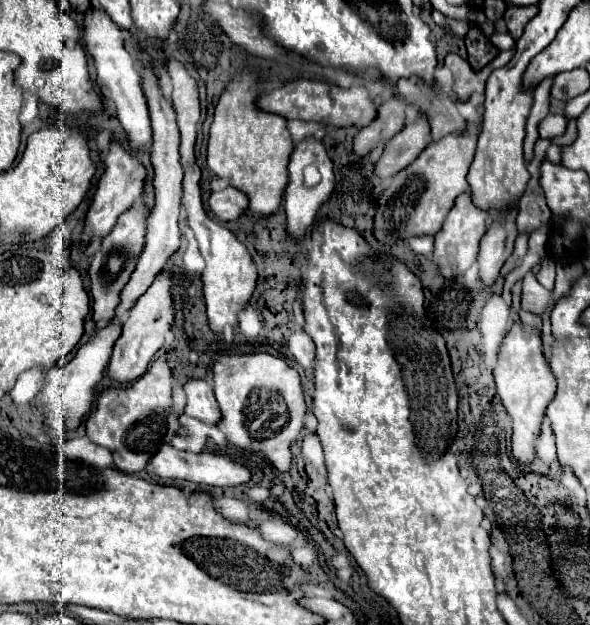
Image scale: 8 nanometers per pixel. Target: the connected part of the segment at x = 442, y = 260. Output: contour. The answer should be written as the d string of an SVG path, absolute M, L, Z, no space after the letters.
M460 194L456 198L452 210L448 212L448 216L444 220L442 230L434 236L432 260L438 266L444 280L456 280L458 276L462 276L472 266L472 262L476 260L476 254L478 254L478 242L486 232L486 220L488 220L488 214L474 208L470 194Z

